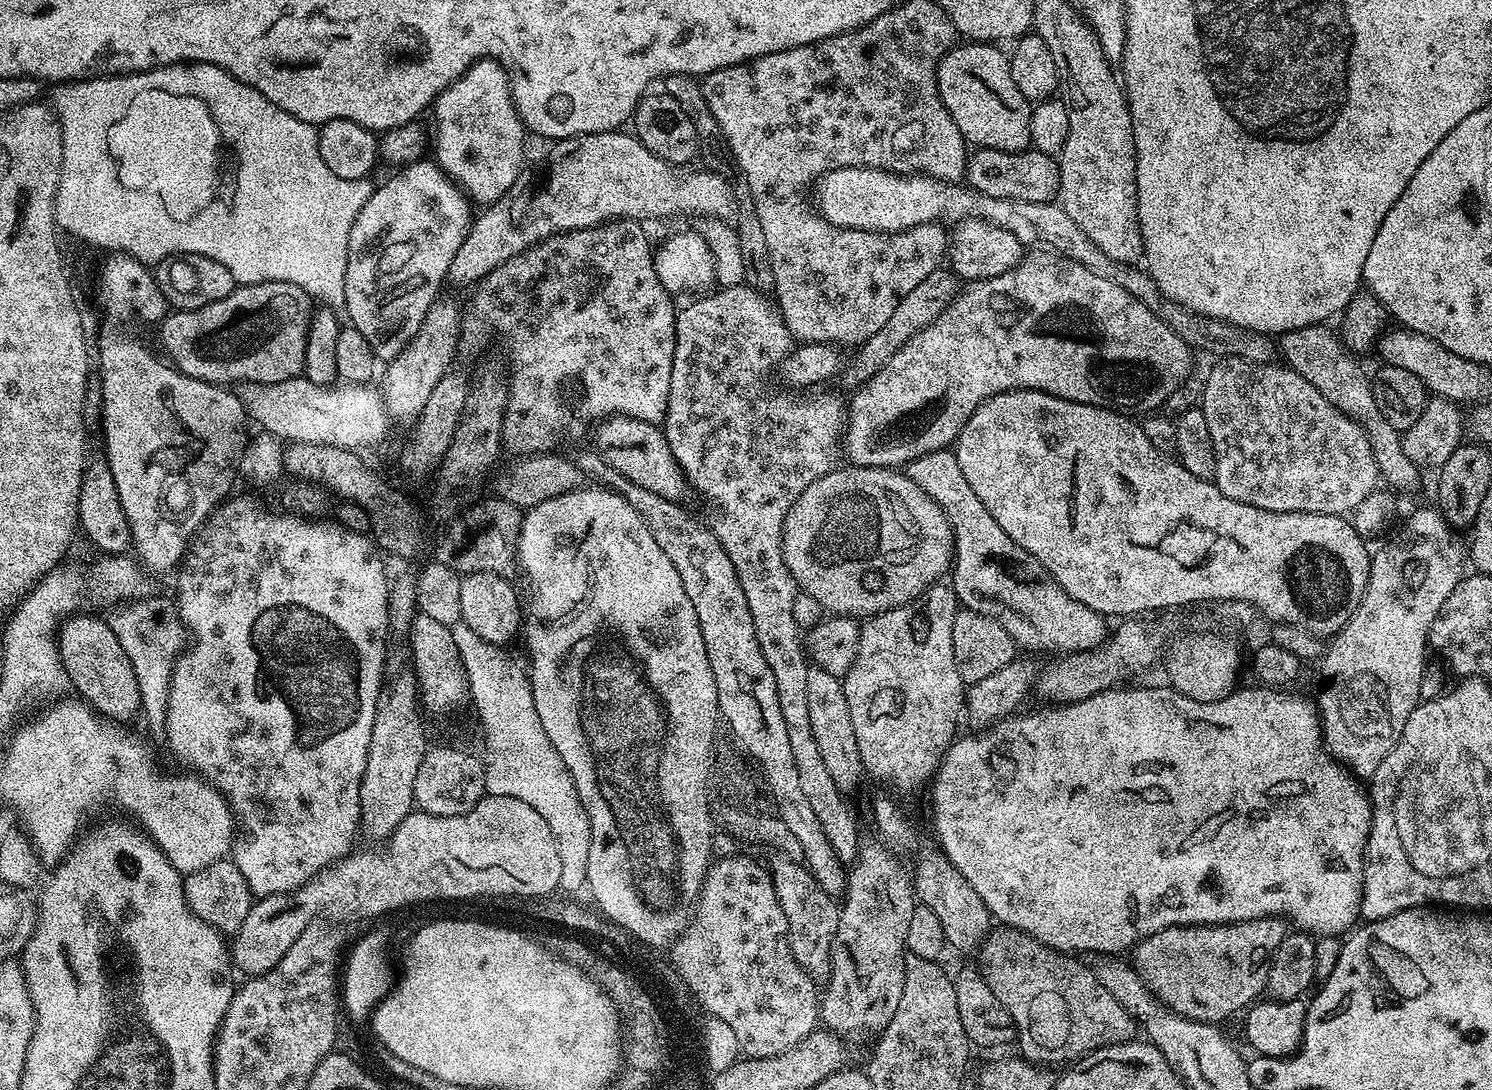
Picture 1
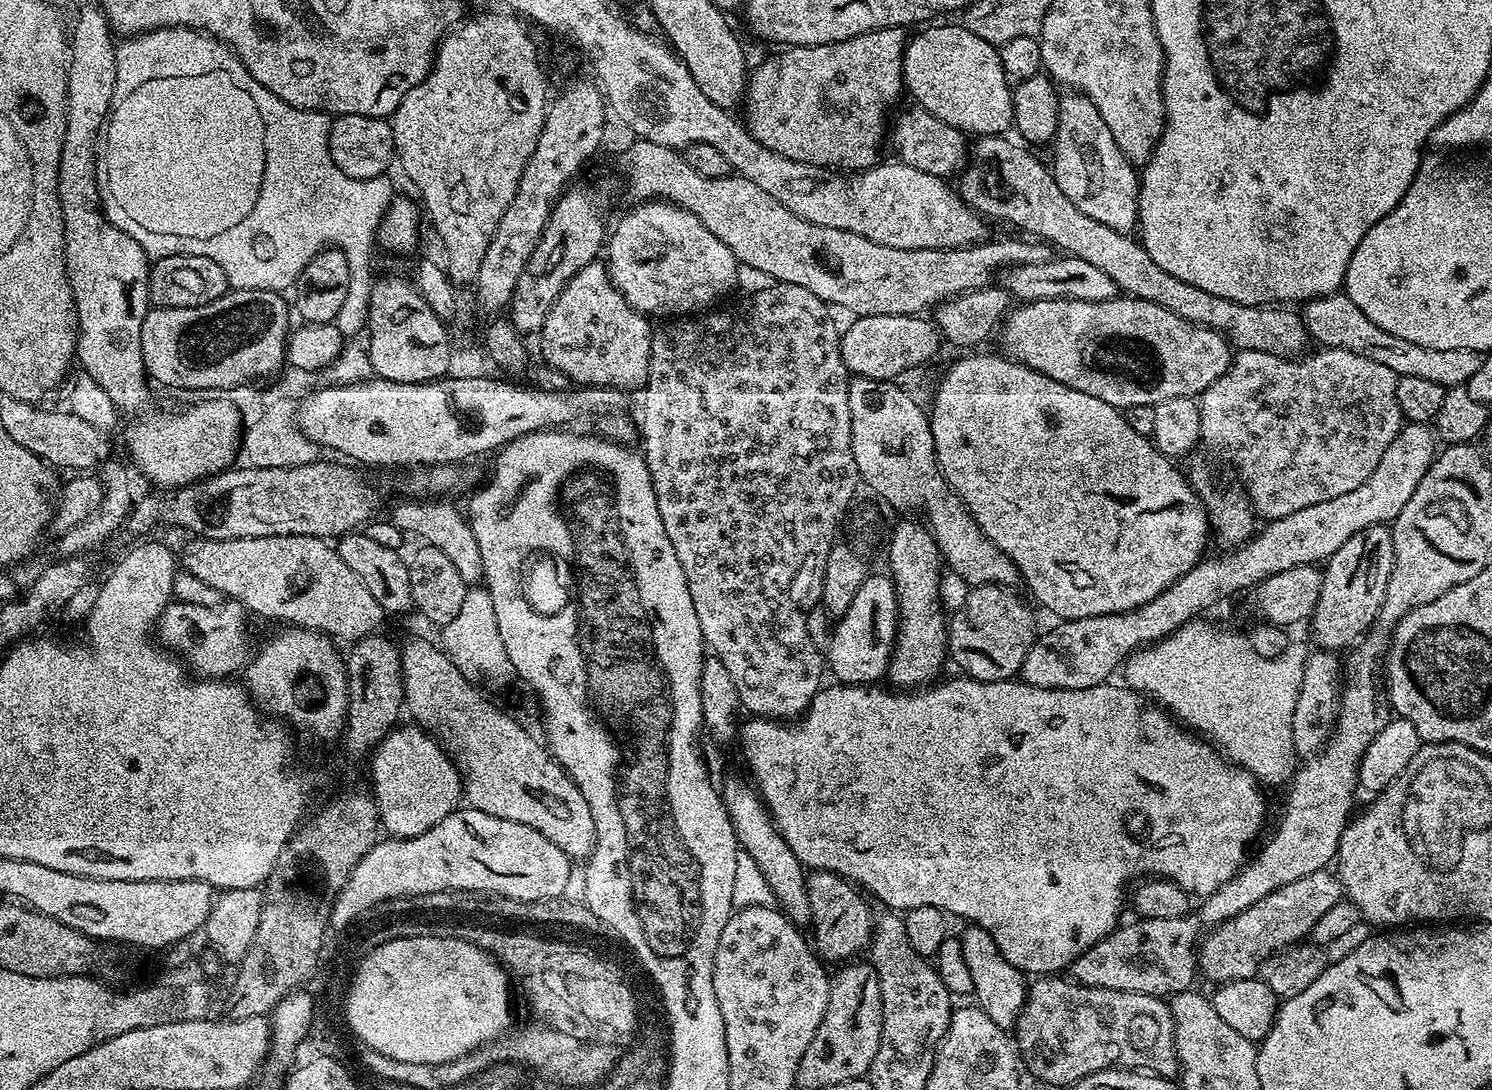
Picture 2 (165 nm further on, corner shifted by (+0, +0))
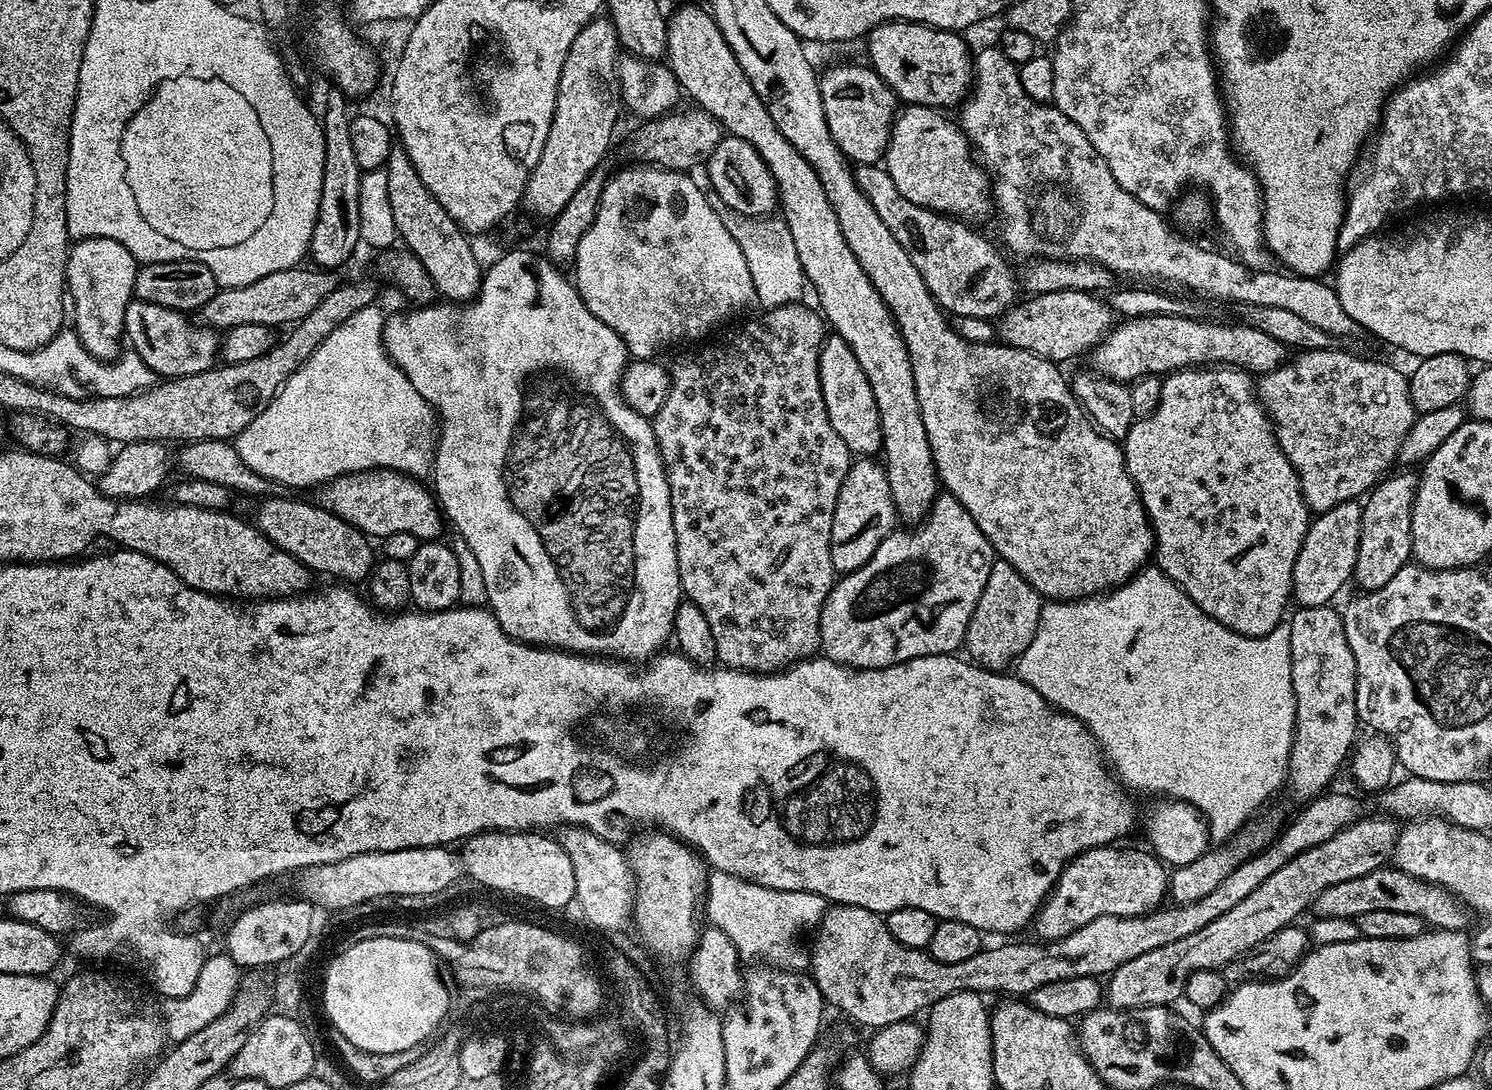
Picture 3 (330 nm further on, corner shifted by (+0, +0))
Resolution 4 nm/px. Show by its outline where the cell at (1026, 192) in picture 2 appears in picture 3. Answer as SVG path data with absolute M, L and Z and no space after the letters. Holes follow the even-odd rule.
M921 104L901 107L892 121L883 167L894 178L894 186L898 186L902 198L965 222L984 220L994 212L990 177L974 159L974 149L967 136L944 116L947 115L943 111Z

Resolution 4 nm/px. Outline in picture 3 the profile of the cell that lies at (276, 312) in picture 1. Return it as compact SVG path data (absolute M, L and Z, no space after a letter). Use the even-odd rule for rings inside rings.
M135 298L126 306L124 336L136 351L135 359L160 378L202 374L217 363L221 341L217 329L197 322L183 312L175 312L166 306L154 306Z

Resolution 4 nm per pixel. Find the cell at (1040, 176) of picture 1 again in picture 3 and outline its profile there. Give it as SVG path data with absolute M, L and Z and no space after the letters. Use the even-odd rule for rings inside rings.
M836 64L818 76L822 114L826 114L830 138L834 138L838 150L842 150L844 157L856 166L883 161L892 133L892 121L898 111L896 93L871 66L861 64Z

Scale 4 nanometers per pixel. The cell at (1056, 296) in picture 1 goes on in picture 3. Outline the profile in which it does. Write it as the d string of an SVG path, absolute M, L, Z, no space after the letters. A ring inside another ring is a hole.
M1139 316L1117 323L1112 331L1092 349L1090 359L1097 377L1117 382L1135 382L1143 376L1165 377L1170 372L1193 366L1235 366L1252 374L1272 372L1279 364L1289 359L1289 349L1282 342L1262 334L1262 330L1251 328L1249 324L1206 324L1202 318L1190 320L1181 316Z

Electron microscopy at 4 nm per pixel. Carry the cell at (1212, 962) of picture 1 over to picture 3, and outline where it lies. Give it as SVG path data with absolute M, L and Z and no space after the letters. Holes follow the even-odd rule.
M1385 866L1362 874L1362 878L1350 878L1330 886L1318 894L1314 905L1317 917L1325 920L1351 920L1370 910L1395 910L1398 914L1414 914L1424 920L1425 925L1436 930L1464 932L1467 929L1469 909L1453 892L1447 892L1442 886L1414 878L1395 866Z

